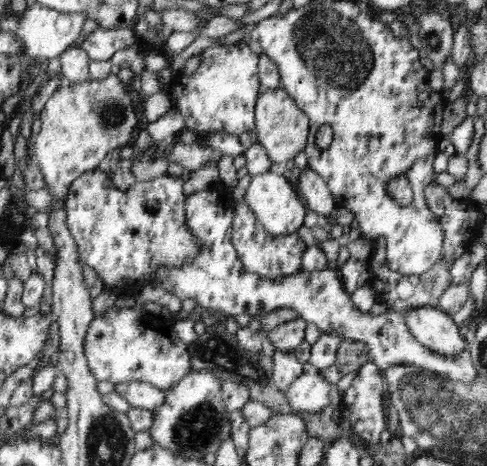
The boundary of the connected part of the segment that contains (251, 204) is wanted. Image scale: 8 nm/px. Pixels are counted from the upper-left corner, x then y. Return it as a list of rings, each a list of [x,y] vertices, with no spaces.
[[[268,170],[264,174],[253,176],[248,188],[246,188],[245,204],[252,210],[256,219],[271,237],[295,234],[304,226],[307,208],[298,199],[292,189],[291,181],[286,178],[286,174],[280,175]]]

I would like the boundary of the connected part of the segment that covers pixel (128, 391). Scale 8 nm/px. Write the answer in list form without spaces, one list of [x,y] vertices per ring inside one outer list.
[[[129,380],[115,384],[116,394],[128,402],[130,407],[155,411],[163,404],[166,391],[158,390],[147,382]]]

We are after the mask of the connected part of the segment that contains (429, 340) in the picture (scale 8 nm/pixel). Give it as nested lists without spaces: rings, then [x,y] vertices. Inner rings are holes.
[[[421,306],[405,312],[405,321],[414,339],[444,357],[458,357],[469,346],[459,334],[453,317],[438,306]]]

